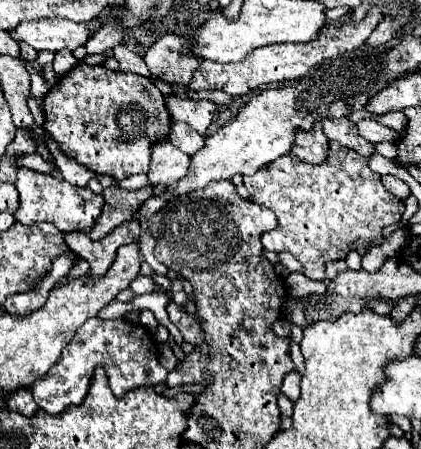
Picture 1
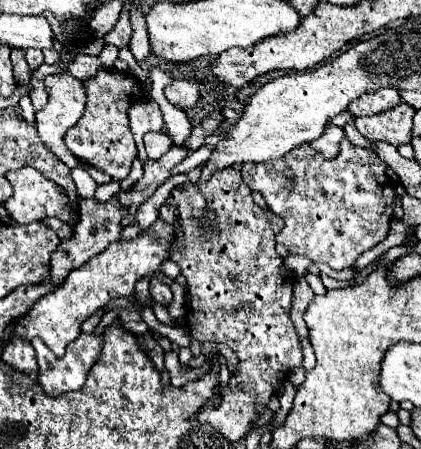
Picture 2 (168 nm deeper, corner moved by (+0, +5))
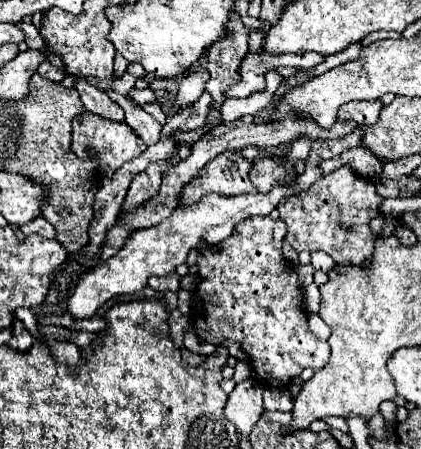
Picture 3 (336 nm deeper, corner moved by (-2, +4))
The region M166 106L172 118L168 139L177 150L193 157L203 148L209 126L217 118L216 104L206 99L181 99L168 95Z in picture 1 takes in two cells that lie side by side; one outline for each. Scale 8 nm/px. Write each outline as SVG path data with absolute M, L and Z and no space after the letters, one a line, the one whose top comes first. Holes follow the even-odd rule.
M168 95L166 106L172 121L188 124L196 133L205 138L209 126L217 118L216 104L206 99L181 99Z
M175 121L171 123L168 139L173 146L177 147L177 150L191 157L203 148L205 141L205 137L196 133L191 126Z

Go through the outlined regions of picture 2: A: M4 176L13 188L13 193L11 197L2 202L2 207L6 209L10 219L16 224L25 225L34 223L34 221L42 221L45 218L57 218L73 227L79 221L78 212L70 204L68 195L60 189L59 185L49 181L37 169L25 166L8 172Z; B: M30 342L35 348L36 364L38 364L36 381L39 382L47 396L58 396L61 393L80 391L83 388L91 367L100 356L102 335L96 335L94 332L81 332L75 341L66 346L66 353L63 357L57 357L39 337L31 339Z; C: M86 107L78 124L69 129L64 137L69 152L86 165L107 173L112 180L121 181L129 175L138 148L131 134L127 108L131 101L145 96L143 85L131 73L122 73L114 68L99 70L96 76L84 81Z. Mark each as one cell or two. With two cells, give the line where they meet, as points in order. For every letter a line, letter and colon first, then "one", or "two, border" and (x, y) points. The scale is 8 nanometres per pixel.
A: one
B: one
C: one

